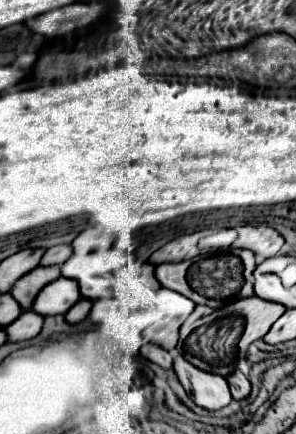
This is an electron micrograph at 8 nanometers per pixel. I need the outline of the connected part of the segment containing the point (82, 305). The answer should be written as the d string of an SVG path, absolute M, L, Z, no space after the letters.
M80 298L78 304L74 304L74 308L70 308L70 312L66 312L64 316L66 316L66 320L70 324L76 324L76 322L80 322L80 320L84 320L88 316L90 308L92 308L92 302L88 298Z

